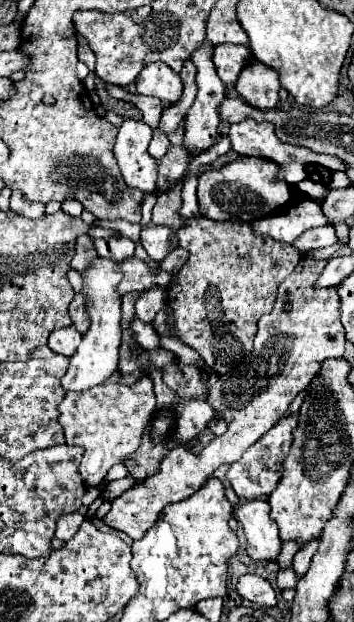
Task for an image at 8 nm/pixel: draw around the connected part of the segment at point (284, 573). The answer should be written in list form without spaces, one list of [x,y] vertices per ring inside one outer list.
[[[292,567],[280,569],[277,574],[277,586],[279,589],[292,589],[296,587],[300,577],[296,575]]]

